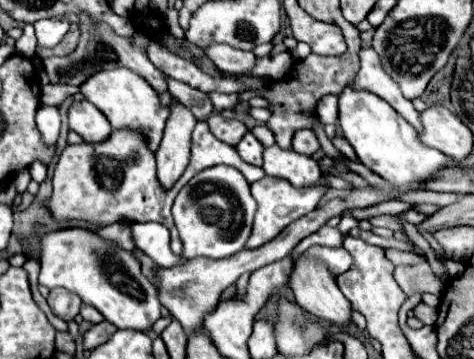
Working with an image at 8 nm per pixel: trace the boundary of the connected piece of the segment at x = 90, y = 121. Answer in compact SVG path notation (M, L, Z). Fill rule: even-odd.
M74 101L68 113L70 129L76 131L88 143L104 143L112 133L112 125L104 113L88 101Z

